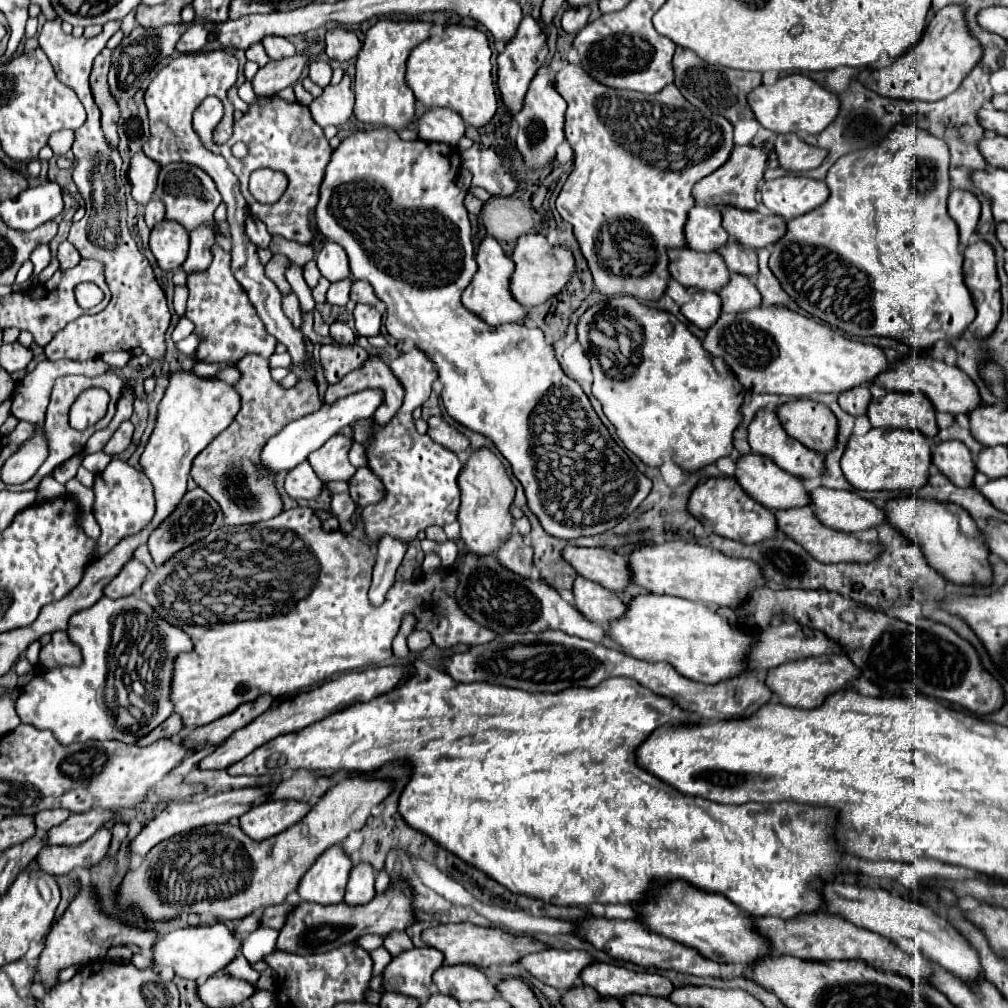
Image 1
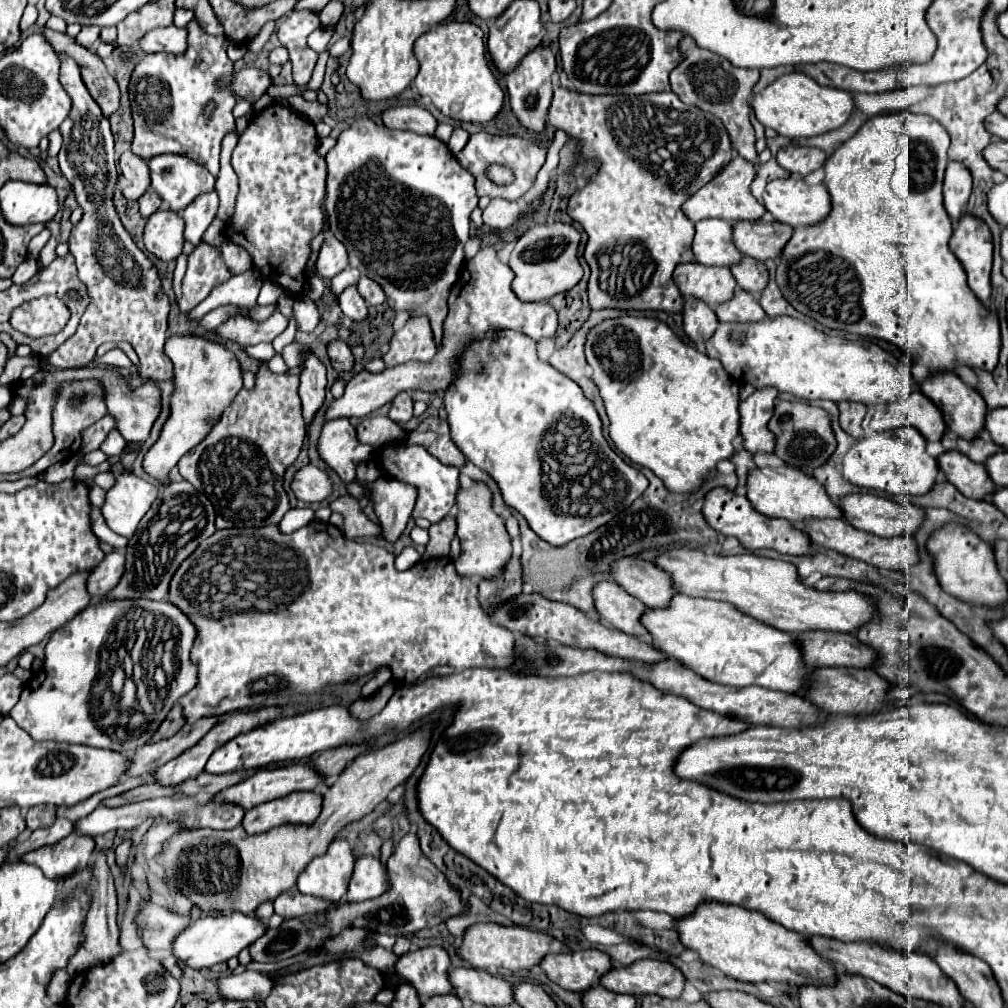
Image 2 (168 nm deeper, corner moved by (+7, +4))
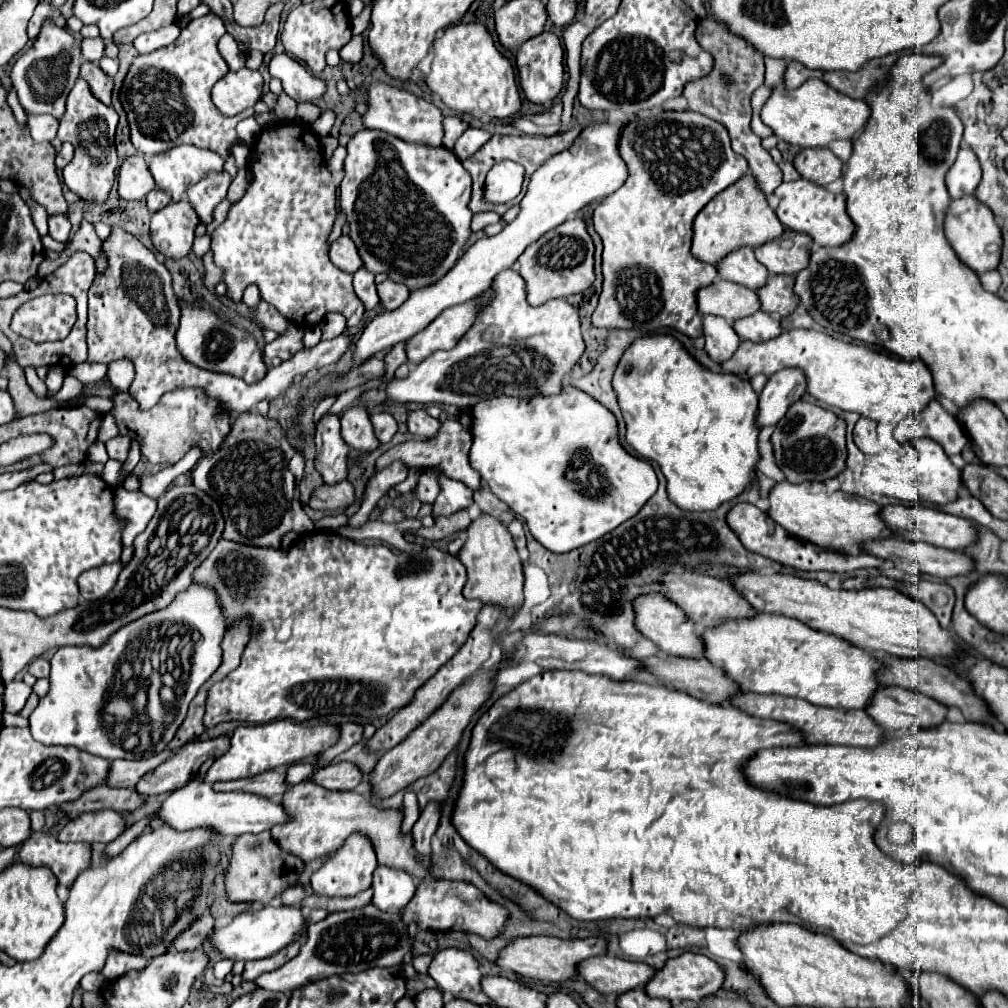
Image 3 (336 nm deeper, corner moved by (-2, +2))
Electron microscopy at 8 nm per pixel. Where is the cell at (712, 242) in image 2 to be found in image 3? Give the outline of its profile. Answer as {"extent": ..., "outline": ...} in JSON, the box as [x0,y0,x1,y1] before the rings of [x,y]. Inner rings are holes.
{"extent":[718,249,768,291],"outline":[[[740,249],[740,253],[732,253],[732,257],[726,257],[720,263],[718,273],[722,279],[740,283],[752,291],[758,291],[768,281],[768,269],[764,269],[762,263],[756,261],[752,249]]]}

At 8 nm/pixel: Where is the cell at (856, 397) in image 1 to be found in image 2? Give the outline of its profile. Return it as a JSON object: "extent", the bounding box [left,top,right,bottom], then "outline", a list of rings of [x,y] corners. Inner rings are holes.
{"extent":[837,401,867,439],"outline":[[[841,401],[841,403],[837,403],[837,407],[841,413],[839,421],[841,421],[843,431],[847,431],[851,437],[859,439],[863,435],[861,421],[867,413],[867,407],[863,407],[863,403],[855,403],[855,401]]]}

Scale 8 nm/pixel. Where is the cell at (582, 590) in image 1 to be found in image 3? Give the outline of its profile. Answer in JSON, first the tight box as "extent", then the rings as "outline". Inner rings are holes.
{"extent":[634,595,704,659],"outline":[[[642,595],[634,601],[634,611],[636,611],[636,627],[640,633],[648,639],[652,639],[664,653],[672,657],[690,657],[690,659],[700,659],[704,657],[704,641],[702,635],[696,631],[694,623],[686,617],[686,613],[666,599],[664,595]]]}

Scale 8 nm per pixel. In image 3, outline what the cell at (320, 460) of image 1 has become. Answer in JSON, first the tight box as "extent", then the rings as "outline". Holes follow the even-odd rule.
{"extent":[342,405,380,451],"outline":[[[354,405],[342,413],[342,437],[352,449],[374,451],[380,443],[376,441],[370,413],[366,407]]]}

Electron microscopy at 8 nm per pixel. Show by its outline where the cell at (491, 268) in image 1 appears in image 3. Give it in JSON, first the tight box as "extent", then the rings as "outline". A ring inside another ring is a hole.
{"extent":[386,271,584,409],"outline":[[[502,271],[494,279],[496,285],[496,301],[476,317],[476,325],[468,329],[468,333],[458,341],[458,345],[450,351],[436,351],[426,357],[418,367],[412,367],[406,379],[394,379],[386,393],[394,401],[402,403],[444,403],[456,405],[460,409],[474,407],[480,401],[508,395],[516,399],[532,399],[536,395],[558,395],[562,391],[564,379],[578,365],[584,353],[584,341],[580,333],[580,317],[578,311],[566,299],[554,299],[552,305],[532,307],[526,301],[524,279],[516,271]]]}

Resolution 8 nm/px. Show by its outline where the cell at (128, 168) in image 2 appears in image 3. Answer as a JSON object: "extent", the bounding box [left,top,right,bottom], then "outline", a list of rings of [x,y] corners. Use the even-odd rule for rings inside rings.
{"extent":[118,155,154,201],"outline":[[[142,155],[128,157],[118,167],[118,193],[122,199],[138,201],[154,189],[154,179],[148,171],[148,163]]]}

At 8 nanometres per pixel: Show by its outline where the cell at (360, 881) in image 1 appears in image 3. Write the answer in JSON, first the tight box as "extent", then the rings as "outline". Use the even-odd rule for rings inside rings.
{"extent":[372,867,416,911],"outline":[[[378,867],[374,873],[372,903],[382,911],[402,911],[416,893],[416,881],[404,869],[394,871],[390,867]]]}

